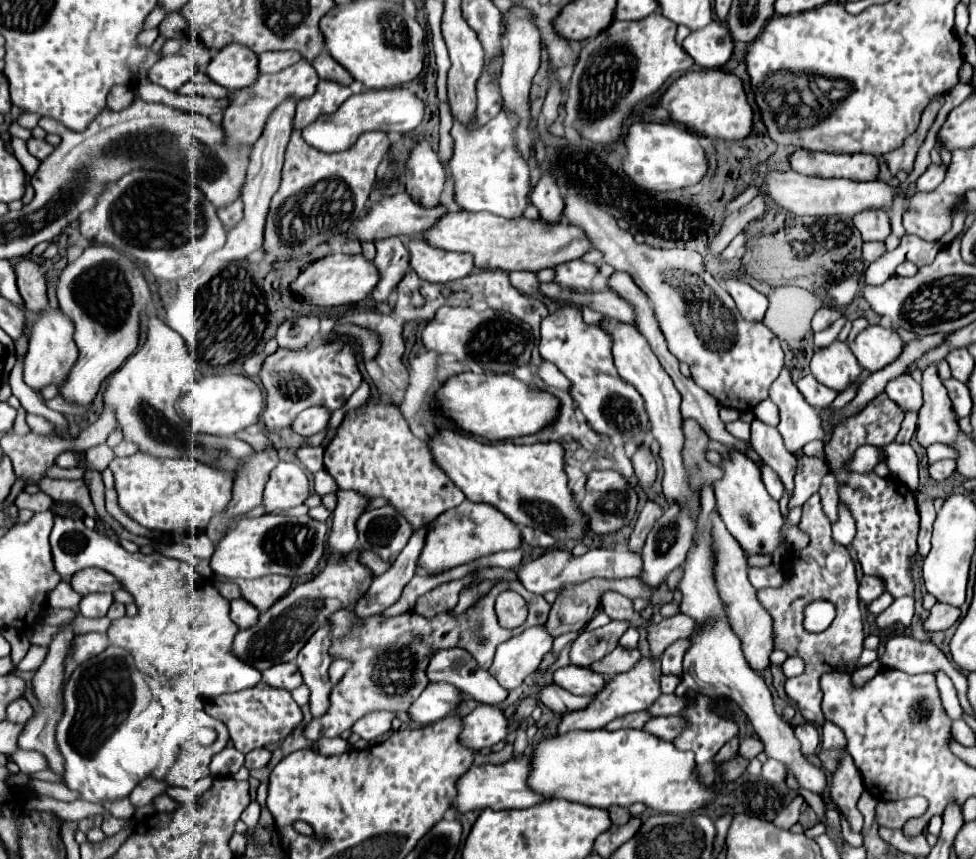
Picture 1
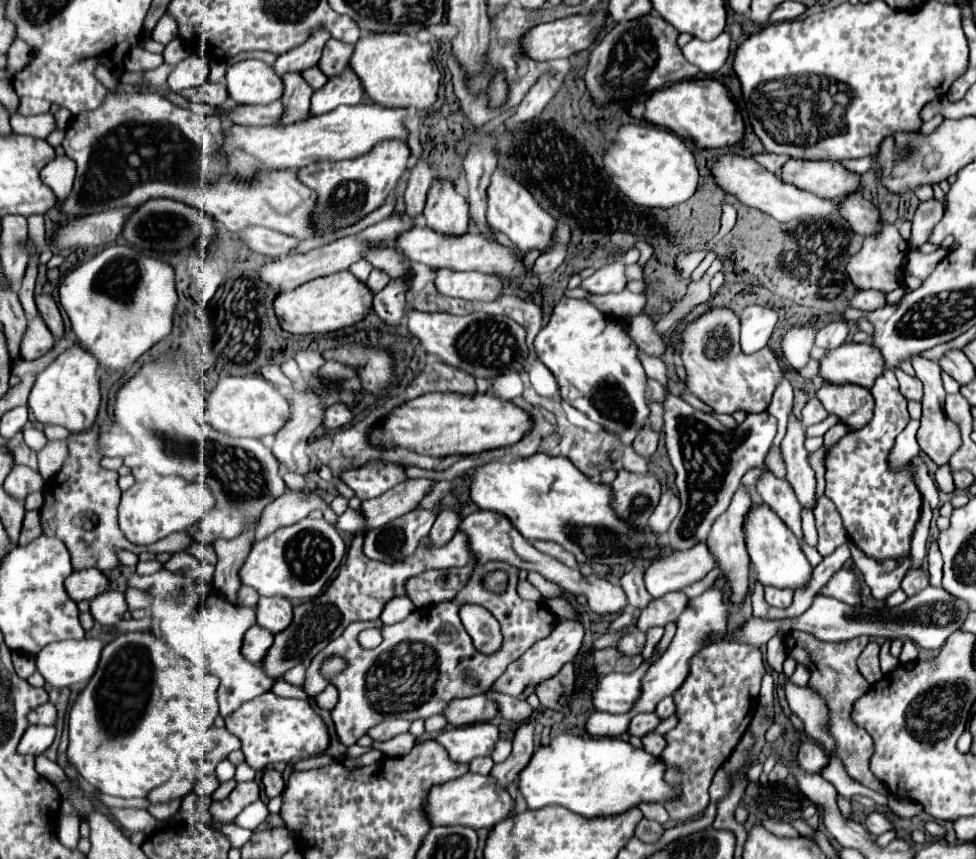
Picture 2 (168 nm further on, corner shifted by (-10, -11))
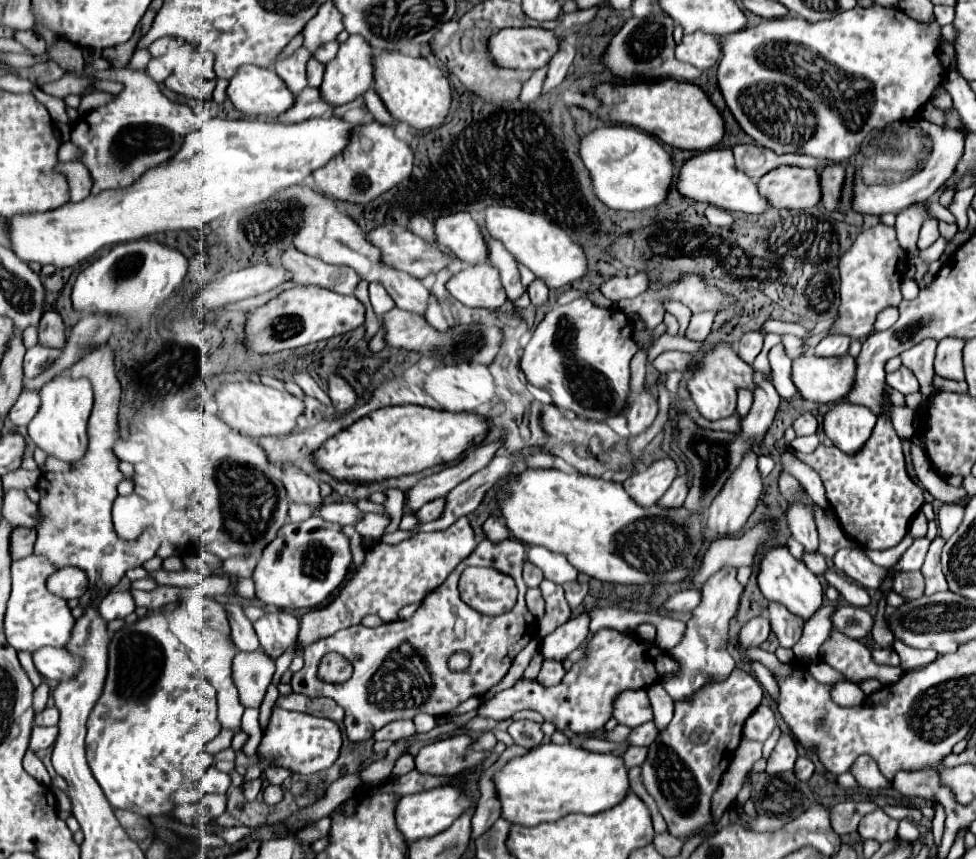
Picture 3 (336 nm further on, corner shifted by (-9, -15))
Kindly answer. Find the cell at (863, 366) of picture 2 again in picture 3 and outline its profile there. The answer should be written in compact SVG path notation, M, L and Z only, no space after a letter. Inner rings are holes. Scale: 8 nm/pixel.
M804 355L794 361L792 381L800 395L816 403L834 403L850 393L856 383L856 359Z

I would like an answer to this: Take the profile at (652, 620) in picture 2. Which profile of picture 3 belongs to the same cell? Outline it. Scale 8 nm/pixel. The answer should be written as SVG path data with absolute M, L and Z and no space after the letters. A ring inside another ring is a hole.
M686 589L686 591L680 591L672 597L668 597L666 603L662 605L662 609L668 613L690 613L690 611L694 611L694 607L698 603L700 603L700 593Z

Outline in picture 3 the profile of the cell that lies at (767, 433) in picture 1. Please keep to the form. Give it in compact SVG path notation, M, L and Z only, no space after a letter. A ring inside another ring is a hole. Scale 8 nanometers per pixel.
M816 551L816 553L804 553L804 563L812 569L812 573L822 575L826 571L826 559Z

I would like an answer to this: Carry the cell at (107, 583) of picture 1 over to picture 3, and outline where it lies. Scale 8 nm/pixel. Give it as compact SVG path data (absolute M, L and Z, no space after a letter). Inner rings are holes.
M64 567L48 579L48 589L62 599L80 599L90 589L90 579L82 569Z

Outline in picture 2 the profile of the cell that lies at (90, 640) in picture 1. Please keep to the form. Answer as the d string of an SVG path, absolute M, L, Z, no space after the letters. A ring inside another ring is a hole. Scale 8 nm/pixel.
M99 639L59 641L35 655L37 671L53 687L85 685L97 669L103 643Z

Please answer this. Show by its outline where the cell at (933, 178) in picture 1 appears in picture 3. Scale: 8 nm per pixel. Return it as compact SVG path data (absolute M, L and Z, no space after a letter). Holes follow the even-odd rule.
M928 217L920 229L920 239L918 239L918 247L920 249L928 249L936 239L938 239L938 219L936 217Z

